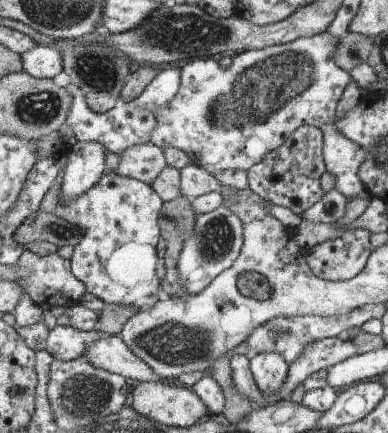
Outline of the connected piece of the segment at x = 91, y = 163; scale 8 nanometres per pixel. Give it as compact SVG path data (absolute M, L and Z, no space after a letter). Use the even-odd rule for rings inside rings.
M79 141L67 152L59 203L76 200L106 174L105 148L97 142Z

